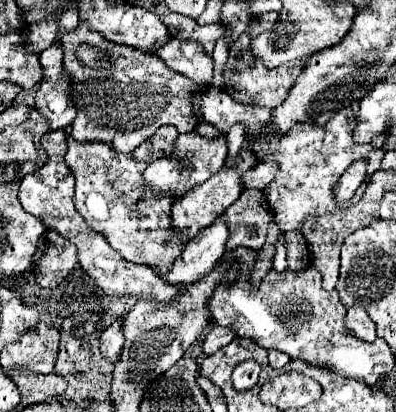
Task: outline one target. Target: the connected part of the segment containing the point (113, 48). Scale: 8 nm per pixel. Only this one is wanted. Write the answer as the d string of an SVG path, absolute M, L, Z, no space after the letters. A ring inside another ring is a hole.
M83 22L77 30L64 34L61 41L65 74L73 74L73 82L77 80L71 92L77 108L77 118L71 126L75 140L109 142L117 152L133 152L163 124L173 124L179 132L193 132L197 128L201 114L195 106L205 88L183 74L173 72L157 54L107 42L97 32L91 32ZM81 44L97 44L97 48L103 50L113 64L109 68L85 66L75 54Z

